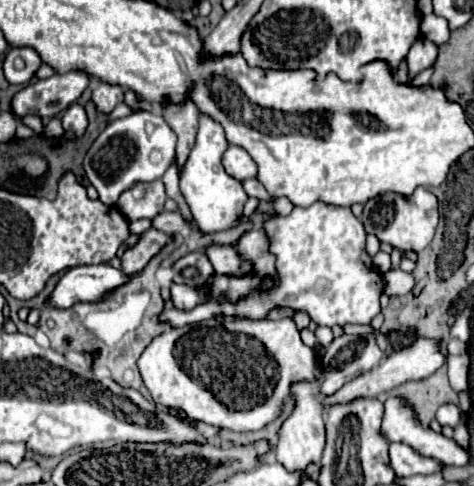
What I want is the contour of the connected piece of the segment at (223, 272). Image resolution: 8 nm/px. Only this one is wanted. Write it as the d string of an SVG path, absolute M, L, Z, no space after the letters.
M212 246L206 256L220 276L252 276L252 262L244 260L232 246Z

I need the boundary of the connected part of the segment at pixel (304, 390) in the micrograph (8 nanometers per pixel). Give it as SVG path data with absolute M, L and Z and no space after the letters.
M308 380L294 382L290 386L290 398L294 400L292 414L284 420L284 424L278 430L278 462L286 468L306 468L306 464L320 460L322 456L322 444L324 444L324 410L322 402L314 394L314 388Z

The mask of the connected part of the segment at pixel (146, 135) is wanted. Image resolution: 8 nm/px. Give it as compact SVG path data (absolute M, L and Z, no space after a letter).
M142 110L126 118L118 118L94 140L86 158L84 172L92 186L98 190L104 204L114 206L122 192L130 190L138 182L152 182L162 178L166 168L172 164L176 154L176 134L162 120L160 114Z

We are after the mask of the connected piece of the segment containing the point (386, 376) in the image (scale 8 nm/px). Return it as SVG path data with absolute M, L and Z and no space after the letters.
M416 338L414 342L410 342L408 346L392 352L388 358L382 360L382 364L378 364L376 368L364 372L362 376L350 380L348 384L344 384L334 396L326 398L330 404L340 404L342 400L354 400L354 396L378 396L382 392L388 392L404 382L410 380L424 380L430 374L434 374L440 366L444 366L448 360L448 354L442 352L442 342L438 338Z

